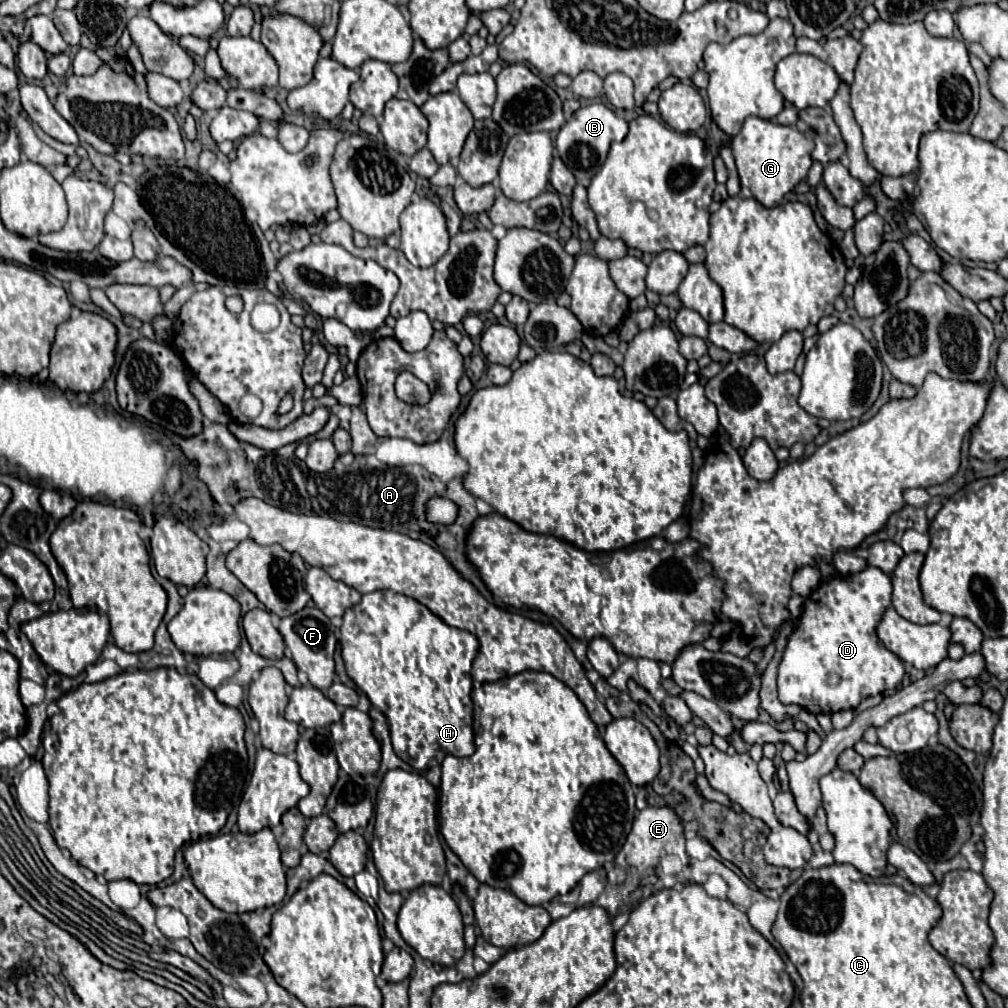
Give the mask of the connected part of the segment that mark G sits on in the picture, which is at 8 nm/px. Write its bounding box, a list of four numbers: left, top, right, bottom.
[731,117,813,205]

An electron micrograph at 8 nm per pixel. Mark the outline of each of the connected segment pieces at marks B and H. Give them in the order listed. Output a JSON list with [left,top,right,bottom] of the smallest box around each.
[[555,103,627,187],[339,589,479,771]]

